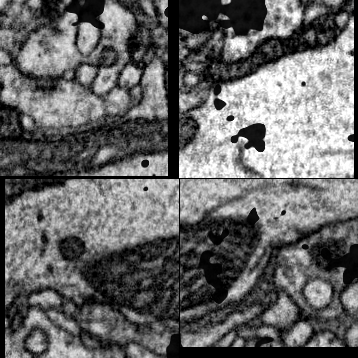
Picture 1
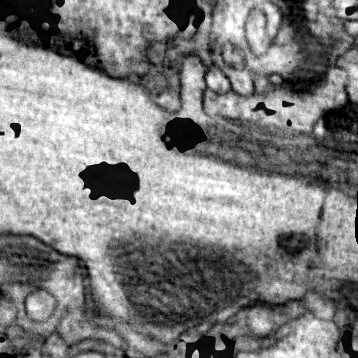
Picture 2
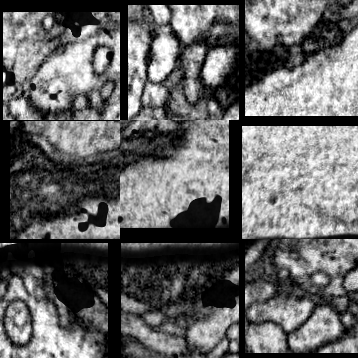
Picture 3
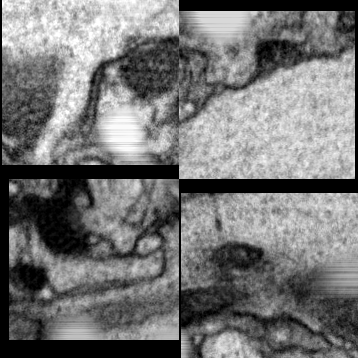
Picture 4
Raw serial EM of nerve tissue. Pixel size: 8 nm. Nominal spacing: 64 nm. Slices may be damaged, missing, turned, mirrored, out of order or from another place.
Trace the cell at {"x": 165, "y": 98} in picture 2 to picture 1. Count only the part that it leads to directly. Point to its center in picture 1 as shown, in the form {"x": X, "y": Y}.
{"x": 185, "y": 102}

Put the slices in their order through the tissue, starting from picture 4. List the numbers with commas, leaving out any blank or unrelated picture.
4, 2, 1, 3

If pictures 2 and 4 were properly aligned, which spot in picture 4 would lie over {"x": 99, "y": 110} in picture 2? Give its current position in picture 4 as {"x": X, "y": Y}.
{"x": 254, "y": 120}

